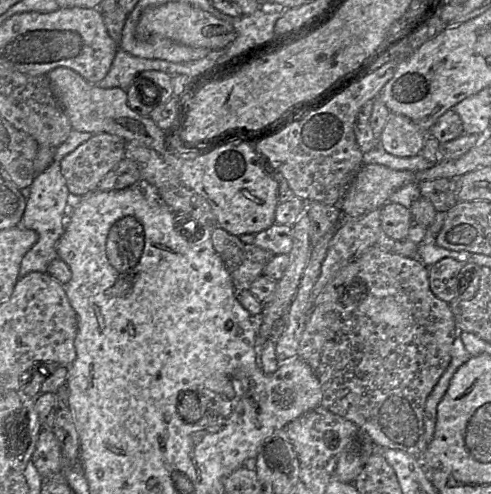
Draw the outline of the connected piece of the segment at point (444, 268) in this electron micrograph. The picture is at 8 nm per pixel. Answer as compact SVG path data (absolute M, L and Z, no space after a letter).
M445 258L428 268L429 285L432 293L451 303L459 296L459 274L464 264L452 258Z

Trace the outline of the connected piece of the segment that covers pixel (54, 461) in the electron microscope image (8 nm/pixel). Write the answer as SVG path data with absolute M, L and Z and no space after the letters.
M41 429L31 460L41 477L63 472L63 456L52 429Z

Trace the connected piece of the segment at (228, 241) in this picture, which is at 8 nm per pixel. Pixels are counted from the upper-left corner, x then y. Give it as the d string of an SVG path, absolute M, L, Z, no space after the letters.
M216 227L211 235L215 251L229 272L235 290L250 290L251 284L263 274L274 253L246 244L238 236Z

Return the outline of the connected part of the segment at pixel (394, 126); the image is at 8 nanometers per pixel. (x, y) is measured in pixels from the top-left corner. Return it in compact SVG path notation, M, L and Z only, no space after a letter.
M391 113L380 135L383 148L397 157L413 157L421 154L427 131L410 118Z

